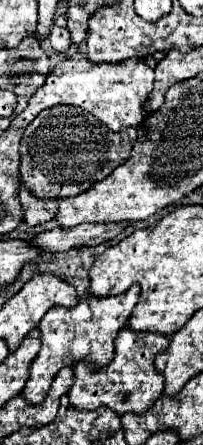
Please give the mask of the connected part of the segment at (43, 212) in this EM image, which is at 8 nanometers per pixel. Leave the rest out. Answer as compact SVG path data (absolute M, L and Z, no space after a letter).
M23 185L19 189L19 201L23 205L23 219L29 227L35 227L39 223L47 223L49 219L53 219L55 211L57 211L55 199L37 199Z

